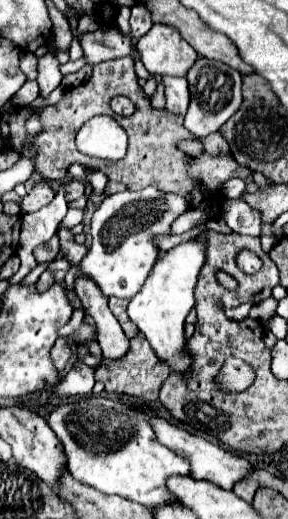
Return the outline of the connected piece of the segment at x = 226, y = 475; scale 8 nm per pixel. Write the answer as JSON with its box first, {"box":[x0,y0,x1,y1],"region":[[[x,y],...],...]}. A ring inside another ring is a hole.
{"box":[152,418,254,490],"region":[[[152,418],[152,428],[154,428],[154,432],[156,432],[156,436],[160,438],[162,444],[166,444],[166,446],[168,446],[172,452],[176,452],[178,456],[190,460],[192,476],[194,476],[196,480],[206,480],[206,482],[212,482],[212,484],[224,488],[224,490],[232,490],[236,482],[248,478],[250,472],[254,470],[254,466],[252,466],[246,458],[242,458],[242,456],[238,456],[238,454],[234,454],[234,452],[230,452],[230,450],[224,450],[222,446],[212,444],[212,442],[200,438],[200,436],[188,434],[186,430],[180,430],[180,428],[168,424],[168,422],[162,420],[162,418]]]}

